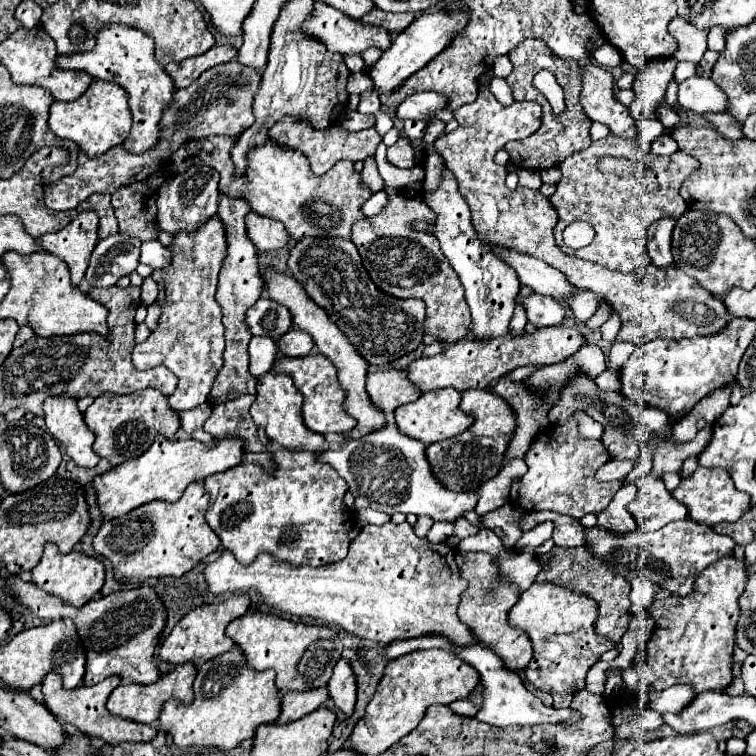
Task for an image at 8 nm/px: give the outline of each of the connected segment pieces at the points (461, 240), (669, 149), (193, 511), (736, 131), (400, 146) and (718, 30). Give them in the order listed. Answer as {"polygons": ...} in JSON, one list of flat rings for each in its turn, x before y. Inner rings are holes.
{"polygons":[[[445,170,441,186,433,194,425,194,423,200,437,214,437,224,431,228,425,222,415,222,413,230,433,230,433,234,439,238,443,254,447,256,449,264,453,266,461,284,465,286,465,300,471,308,471,318,473,318,471,336,477,340,505,336,509,332,509,320,513,316,515,298,521,288,521,284,517,282,517,274,513,274,513,270,505,266,505,262,501,262,493,254,487,254,481,248,481,242,471,224,469,206,459,194,455,176,449,170]],[[661,134,659,138,653,140,651,152,653,154,665,154,665,156,669,156,669,154,677,152,677,142,673,142,673,138,669,134]],[[191,484,173,504,155,500,117,520,105,520,93,538,93,548,97,554,107,556,113,562,115,576,125,582,139,584,147,578,179,578,221,544,217,534,205,522,207,506,209,494,203,484]],[[727,112,725,114,703,114,707,118,707,122,725,138,743,138,743,132,741,132,741,124,731,118]],[[399,138,391,148,387,148,387,160,397,168,413,168,413,146,409,138]],[[713,26,709,30,709,36,707,36,707,48,713,50,713,52,723,52,725,48,725,30,721,26]]]}

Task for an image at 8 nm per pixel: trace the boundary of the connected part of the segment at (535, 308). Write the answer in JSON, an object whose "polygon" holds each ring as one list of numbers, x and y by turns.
{"polygon":[[531,294,525,298,525,310,527,318,533,326,537,328,547,328,547,326,559,326,565,318,565,308,555,302,553,298,545,298,541,294]]}

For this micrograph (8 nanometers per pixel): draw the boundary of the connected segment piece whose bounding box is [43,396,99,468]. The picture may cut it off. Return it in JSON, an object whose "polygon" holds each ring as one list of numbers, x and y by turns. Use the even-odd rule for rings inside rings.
{"polygon":[[67,396,47,398,43,404,47,432,61,442,67,456,83,468,95,468,99,456,93,452,93,432,87,430,77,402]]}

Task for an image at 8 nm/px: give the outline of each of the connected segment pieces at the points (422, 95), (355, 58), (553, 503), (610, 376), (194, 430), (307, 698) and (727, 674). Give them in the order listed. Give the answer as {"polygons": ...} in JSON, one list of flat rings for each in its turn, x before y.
{"polygons":[[[419,92,419,94,409,96,397,108,395,116,401,122,405,122,405,120,423,120,423,122,427,122,427,118,431,114,435,114,441,108,445,108,445,102,447,102,447,98,443,94,437,94,437,92]],[[345,55,344,62,352,73,366,72,363,59,359,55]],[[569,418,563,426,547,426,535,436,531,448,525,454,529,466,527,474,513,480,511,502,525,512,561,512,573,518,583,518,587,512,599,514,611,502,613,494,621,488,621,482,597,482,595,472,609,460,601,440,587,440,579,436,577,422]],[[607,368,601,376,595,378,597,380,597,388,599,390,619,390,621,382,619,382,619,372]],[[205,402,193,410,181,411,179,417,181,431,205,444,214,444,214,437,203,430,203,424,209,418,212,410,209,405,209,403]],[[327,688,309,690,309,692,285,692,281,694,281,714,275,724,295,722,301,716,307,716,309,712,321,708,329,700]],[[721,558,713,566,707,566,701,576,697,578,695,590,681,598,667,590,657,590,655,602,649,610,651,616,659,616,655,630,651,632,649,640,639,646,637,658,635,658,635,670,641,678,641,682,649,684,653,690,665,690,673,684,691,684,695,692,707,692,707,690,725,690,731,680,731,652,735,646,735,624,739,618,739,604,737,598,743,592,747,582,747,568,741,558]]]}

